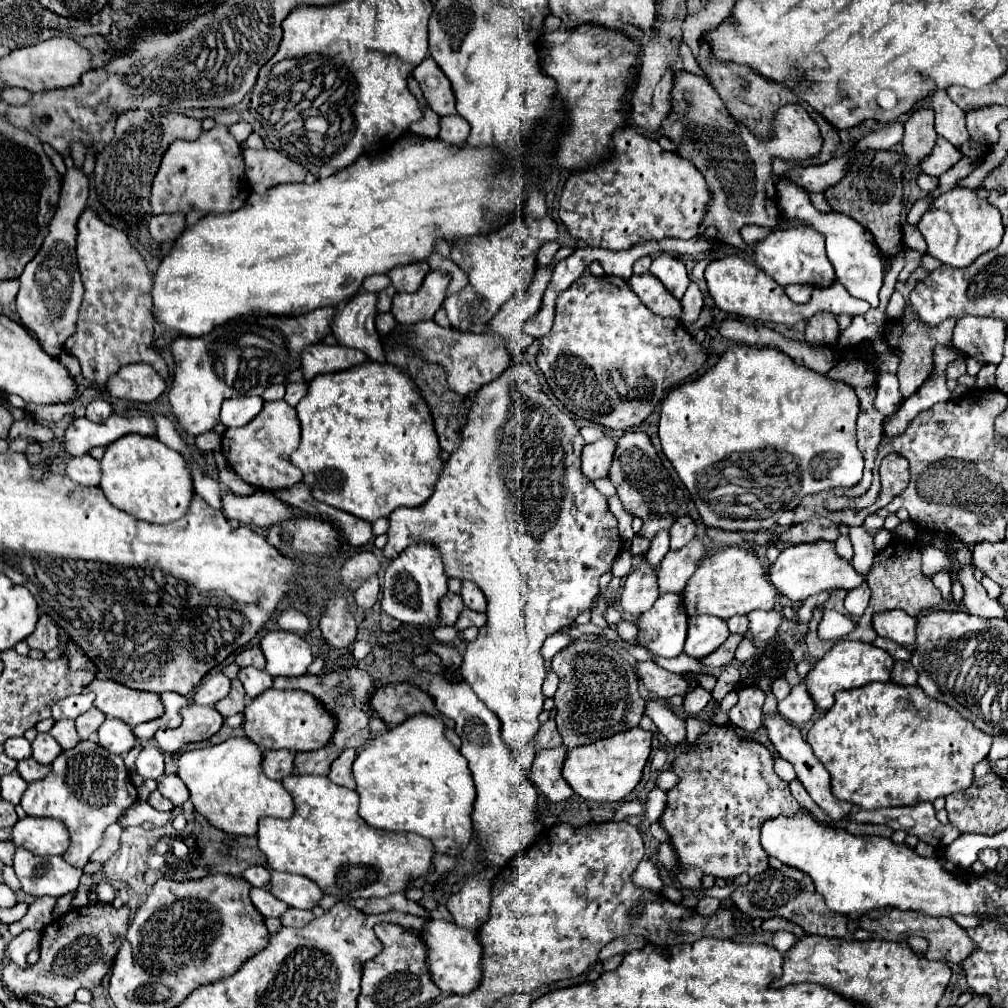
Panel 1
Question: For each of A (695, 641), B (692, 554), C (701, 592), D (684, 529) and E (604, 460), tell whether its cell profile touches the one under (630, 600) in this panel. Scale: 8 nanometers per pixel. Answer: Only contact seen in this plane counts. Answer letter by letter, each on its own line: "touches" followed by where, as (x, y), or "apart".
A: apart
B: touches (656, 583)
C: apart
D: apart
E: apart

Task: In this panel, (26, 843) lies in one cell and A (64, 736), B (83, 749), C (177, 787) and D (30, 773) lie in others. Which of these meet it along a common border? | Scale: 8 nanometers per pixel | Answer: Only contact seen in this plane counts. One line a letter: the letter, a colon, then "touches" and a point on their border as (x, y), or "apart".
A: apart
B: touches (57, 820)
C: apart
D: apart

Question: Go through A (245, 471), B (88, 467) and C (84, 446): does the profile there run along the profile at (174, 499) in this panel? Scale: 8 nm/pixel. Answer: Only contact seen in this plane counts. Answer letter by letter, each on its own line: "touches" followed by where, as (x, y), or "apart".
A: apart
B: touches (101, 472)
C: touches (129, 433)

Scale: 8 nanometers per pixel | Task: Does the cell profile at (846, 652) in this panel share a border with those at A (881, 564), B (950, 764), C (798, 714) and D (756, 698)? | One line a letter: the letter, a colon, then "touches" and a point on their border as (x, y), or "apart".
A: touches (858, 641)
B: touches (854, 688)
C: touches (809, 695)
D: apart

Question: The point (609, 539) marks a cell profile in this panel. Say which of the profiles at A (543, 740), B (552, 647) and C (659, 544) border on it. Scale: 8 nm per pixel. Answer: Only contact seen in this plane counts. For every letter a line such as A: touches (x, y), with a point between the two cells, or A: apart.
A: touches (535, 735)
B: touches (542, 646)
C: apart

